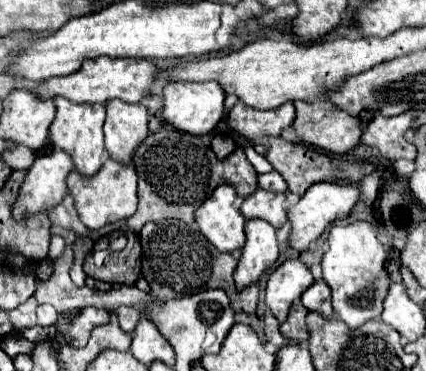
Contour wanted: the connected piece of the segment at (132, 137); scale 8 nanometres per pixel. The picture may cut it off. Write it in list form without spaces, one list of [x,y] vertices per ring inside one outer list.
[[[108,101],[104,137],[110,157],[128,163],[148,135],[148,109],[142,103]]]

